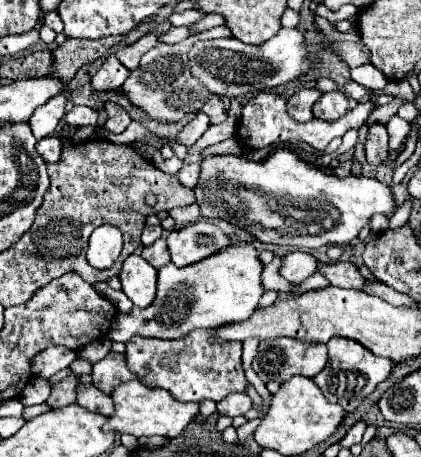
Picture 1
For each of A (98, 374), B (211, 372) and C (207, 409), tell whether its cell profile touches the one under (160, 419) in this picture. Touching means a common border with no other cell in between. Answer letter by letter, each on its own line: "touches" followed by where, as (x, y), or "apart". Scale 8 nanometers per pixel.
A: touches (120, 384)
B: touches (166, 391)
C: touches (196, 412)

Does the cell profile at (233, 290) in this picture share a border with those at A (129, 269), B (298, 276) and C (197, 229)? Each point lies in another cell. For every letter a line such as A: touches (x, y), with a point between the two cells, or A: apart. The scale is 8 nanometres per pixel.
A: touches (154, 296)
B: apart
C: touches (200, 260)

